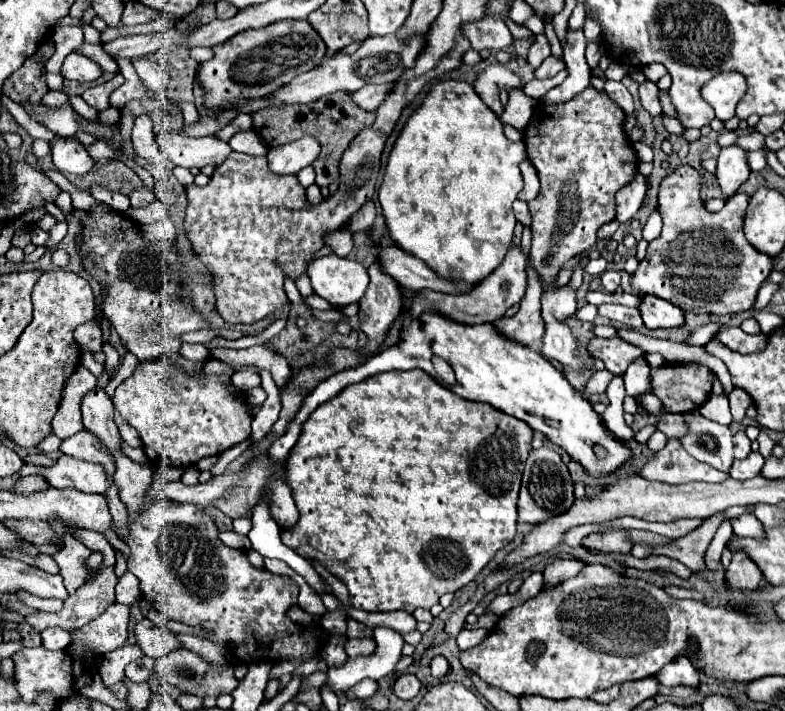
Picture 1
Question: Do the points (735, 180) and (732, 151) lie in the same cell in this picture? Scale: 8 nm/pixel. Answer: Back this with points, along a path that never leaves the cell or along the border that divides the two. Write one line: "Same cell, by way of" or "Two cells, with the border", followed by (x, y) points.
Same cell, by way of (736, 166)

